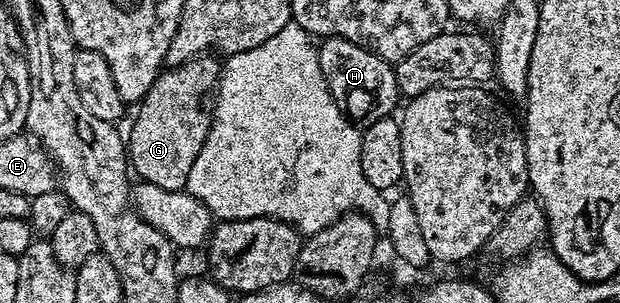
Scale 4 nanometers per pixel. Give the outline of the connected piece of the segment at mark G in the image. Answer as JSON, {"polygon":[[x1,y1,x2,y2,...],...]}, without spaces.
{"polygon":[[201,55,191,57,181,65,165,68,139,102,137,109,140,110,132,121,132,130,126,133,130,169,139,180,154,183,154,187,166,187,166,191,178,191,187,186,190,167,194,167,194,159,198,159,198,151,202,151,202,143,206,143,206,135,212,126,214,94,222,73,221,62,215,59,212,55]]}

